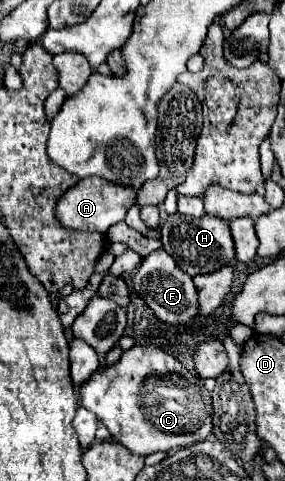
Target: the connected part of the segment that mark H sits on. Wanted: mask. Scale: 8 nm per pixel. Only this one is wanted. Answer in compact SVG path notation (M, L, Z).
M176 212L166 218L160 230L162 230L162 236L160 236L162 248L176 260L176 266L188 272L190 276L214 272L230 264L230 260L234 258L234 244L232 244L230 228L222 218L214 218L206 214L202 218L190 218Z

